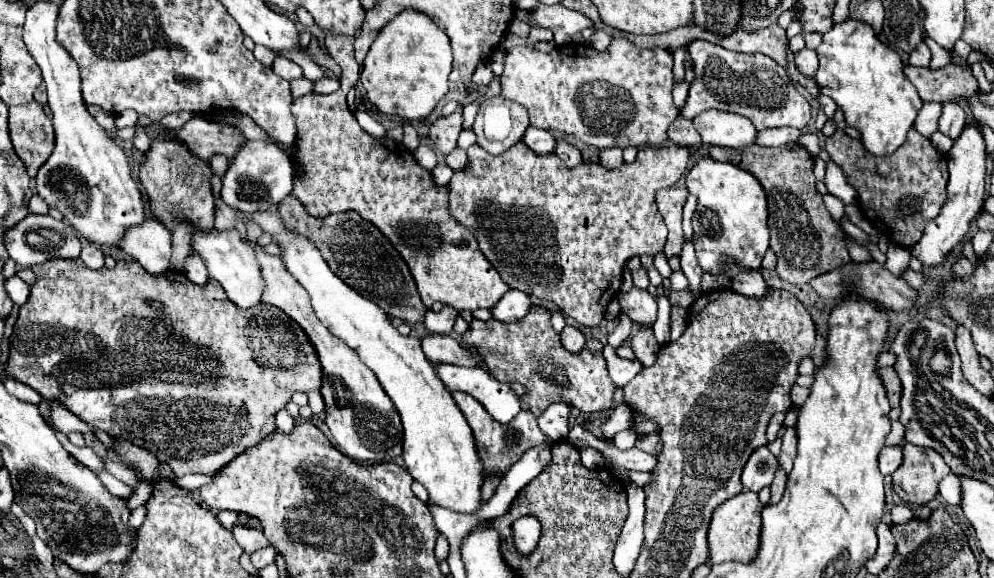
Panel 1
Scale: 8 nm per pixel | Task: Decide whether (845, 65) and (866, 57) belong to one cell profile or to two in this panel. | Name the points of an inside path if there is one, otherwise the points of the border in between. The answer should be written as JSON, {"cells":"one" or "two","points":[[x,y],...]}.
{"cells":"one","points":[[862,57]]}

